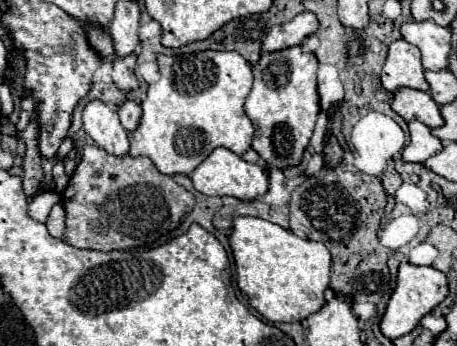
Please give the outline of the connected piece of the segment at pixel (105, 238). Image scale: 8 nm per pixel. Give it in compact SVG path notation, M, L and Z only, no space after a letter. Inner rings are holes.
M99 147L81 149L81 161L63 191L65 241L79 249L133 249L165 239L195 205L195 195L159 173L147 157L115 159Z

